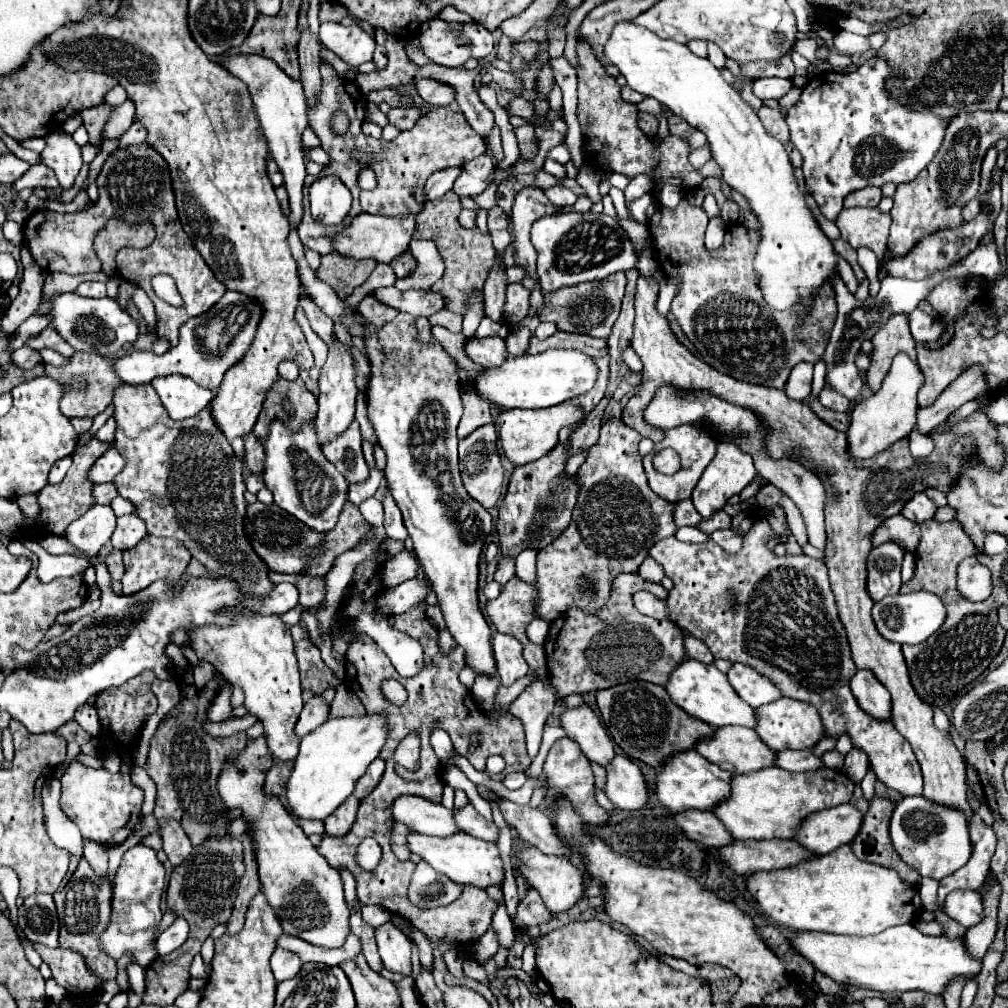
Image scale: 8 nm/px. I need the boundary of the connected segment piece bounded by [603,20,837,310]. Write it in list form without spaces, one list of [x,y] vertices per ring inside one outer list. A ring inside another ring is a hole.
[[[631,20],[617,22],[603,48],[605,62],[619,68],[627,86],[667,104],[673,114],[705,132],[711,156],[717,160],[723,180],[741,192],[761,222],[761,244],[755,258],[755,272],[767,304],[787,310],[793,304],[811,304],[815,288],[829,280],[837,268],[831,240],[819,228],[805,204],[803,192],[793,180],[793,166],[779,140],[769,136],[739,92],[723,80],[719,70],[693,54],[685,44],[663,40]]]

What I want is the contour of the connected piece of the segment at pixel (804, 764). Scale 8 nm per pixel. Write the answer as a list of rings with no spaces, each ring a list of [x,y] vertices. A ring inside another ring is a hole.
[[[783,750],[775,752],[775,766],[789,772],[809,772],[821,768],[823,762],[811,750]]]

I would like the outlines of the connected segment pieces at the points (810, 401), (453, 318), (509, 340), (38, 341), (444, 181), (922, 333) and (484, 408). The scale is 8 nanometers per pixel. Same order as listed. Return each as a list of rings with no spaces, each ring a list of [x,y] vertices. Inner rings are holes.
[[[813,394],[811,396],[807,396],[805,400],[803,400],[819,418],[823,418],[829,426],[833,426],[835,430],[841,430],[841,432],[845,432],[847,430],[847,424],[849,424],[849,416],[845,414],[845,412],[835,412],[835,410],[829,410],[829,408],[825,408]]]
[[[441,310],[441,312],[435,312],[435,314],[429,316],[431,326],[441,324],[451,332],[461,332],[461,320],[463,320],[461,314],[453,314],[453,312],[447,312],[447,310]]]
[[[521,324],[519,330],[511,332],[511,334],[505,338],[509,356],[521,356],[521,354],[525,354],[525,348],[527,348],[527,344],[529,344],[529,338],[531,338],[531,332],[529,332],[529,328],[523,326],[523,324]]]
[[[45,328],[41,334],[37,334],[37,336],[31,336],[27,342],[25,342],[25,346],[29,346],[29,348],[33,348],[33,350],[43,350],[43,348],[51,348],[51,350],[57,350],[59,354],[63,354],[63,356],[71,356],[75,350],[53,330],[53,328]]]
[[[459,166],[445,168],[445,170],[439,170],[439,172],[431,174],[429,180],[423,186],[423,198],[425,200],[435,200],[435,198],[443,196],[445,192],[451,190],[457,176],[459,176]]]
[[[913,310],[909,314],[909,328],[911,328],[911,336],[913,340],[933,340],[939,336],[941,332],[941,324],[937,318],[921,312],[921,310]]]
[[[467,386],[465,390],[461,390],[461,400],[463,400],[465,412],[463,412],[463,418],[461,418],[459,428],[457,428],[459,440],[461,440],[461,436],[471,434],[475,428],[493,422],[493,418],[491,418],[491,406],[489,406],[489,404],[483,404],[483,402],[469,390],[469,386]]]

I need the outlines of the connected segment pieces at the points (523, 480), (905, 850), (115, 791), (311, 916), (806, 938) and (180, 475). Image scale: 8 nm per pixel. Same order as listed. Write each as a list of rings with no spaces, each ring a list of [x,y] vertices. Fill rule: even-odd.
[[[579,424],[571,428],[563,428],[559,434],[561,444],[551,450],[551,454],[525,464],[517,466],[511,474],[507,494],[499,506],[499,520],[497,520],[497,532],[499,532],[499,546],[503,556],[517,556],[525,548],[543,548],[547,546],[559,532],[569,524],[571,520],[571,508],[577,500],[577,484],[575,478],[565,476],[565,452],[567,452],[567,436],[577,428]]]
[[[905,796],[895,804],[889,834],[895,852],[903,858],[903,862],[927,878],[941,880],[971,858],[971,840],[963,814],[953,808],[939,808],[923,796]]]
[[[71,762],[61,776],[61,810],[71,818],[81,830],[83,838],[95,840],[99,844],[121,844],[135,828],[141,812],[143,790],[137,788],[129,776],[111,774],[107,770],[87,768],[79,762]],[[119,832],[119,840],[115,834]]]
[[[259,736],[249,740],[237,758],[227,760],[223,766],[217,780],[219,798],[229,810],[243,810],[247,834],[255,850],[261,892],[275,910],[283,932],[303,938],[315,946],[339,948],[339,944],[343,944],[349,936],[349,908],[343,898],[339,870],[329,866],[329,862],[315,850],[299,824],[291,818],[283,804],[279,804],[281,800],[265,792],[265,776],[271,764],[273,756],[267,748],[267,738]]]
[[[913,924],[893,926],[873,936],[839,936],[839,934],[827,934],[827,932],[797,932],[789,936],[791,948],[803,956],[807,962],[813,964],[815,970],[823,972],[825,976],[831,976],[839,984],[851,984],[857,988],[867,988],[883,994],[899,994],[907,990],[923,990],[931,994],[941,994],[945,986],[955,976],[975,976],[981,970],[981,962],[973,960],[967,950],[963,948],[963,938],[949,940],[945,936],[927,936],[921,934]]]
[[[123,384],[121,388],[115,390],[113,406],[115,406],[115,414],[113,414],[113,416],[115,416],[115,420],[117,420],[117,430],[115,430],[115,442],[113,442],[113,444],[115,444],[115,448],[125,456],[125,460],[127,460],[125,468],[115,476],[115,484],[117,484],[117,490],[119,490],[119,496],[123,496],[123,498],[127,498],[129,502],[133,502],[137,516],[147,524],[147,532],[153,534],[153,536],[175,538],[175,540],[183,542],[185,548],[189,550],[189,554],[191,554],[195,560],[199,560],[199,562],[211,572],[213,578],[221,578],[221,574],[223,574],[225,578],[229,578],[229,580],[237,586],[239,592],[243,592],[243,596],[251,596],[251,598],[263,596],[263,598],[265,598],[265,596],[273,590],[275,584],[269,580],[269,568],[267,568],[267,564],[257,556],[257,552],[253,550],[253,546],[251,546],[251,542],[249,542],[249,538],[247,538],[247,534],[245,534],[245,512],[247,512],[247,502],[245,502],[245,498],[243,498],[243,494],[245,494],[243,462],[241,462],[241,458],[235,456],[231,444],[227,442],[227,436],[225,436],[225,434],[221,432],[221,428],[215,424],[211,410],[205,408],[203,412],[199,412],[197,416],[193,416],[193,418],[189,418],[189,420],[175,422],[175,420],[171,420],[171,418],[167,416],[167,410],[163,408],[163,404],[161,404],[161,400],[159,400],[159,396],[157,396],[157,392],[155,392],[155,388],[153,388],[151,384],[143,384],[143,386],[129,386],[129,384]]]

